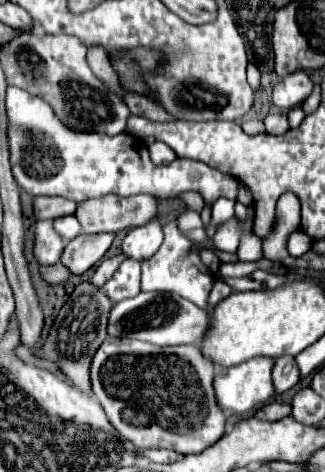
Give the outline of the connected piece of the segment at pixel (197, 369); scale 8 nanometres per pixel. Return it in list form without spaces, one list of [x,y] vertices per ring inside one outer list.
[[[107,336],[91,362],[93,394],[117,432],[137,448],[171,448],[179,454],[197,454],[225,434],[225,412],[217,408],[213,392],[213,366],[213,360],[201,356],[199,346],[155,346],[143,340]]]

